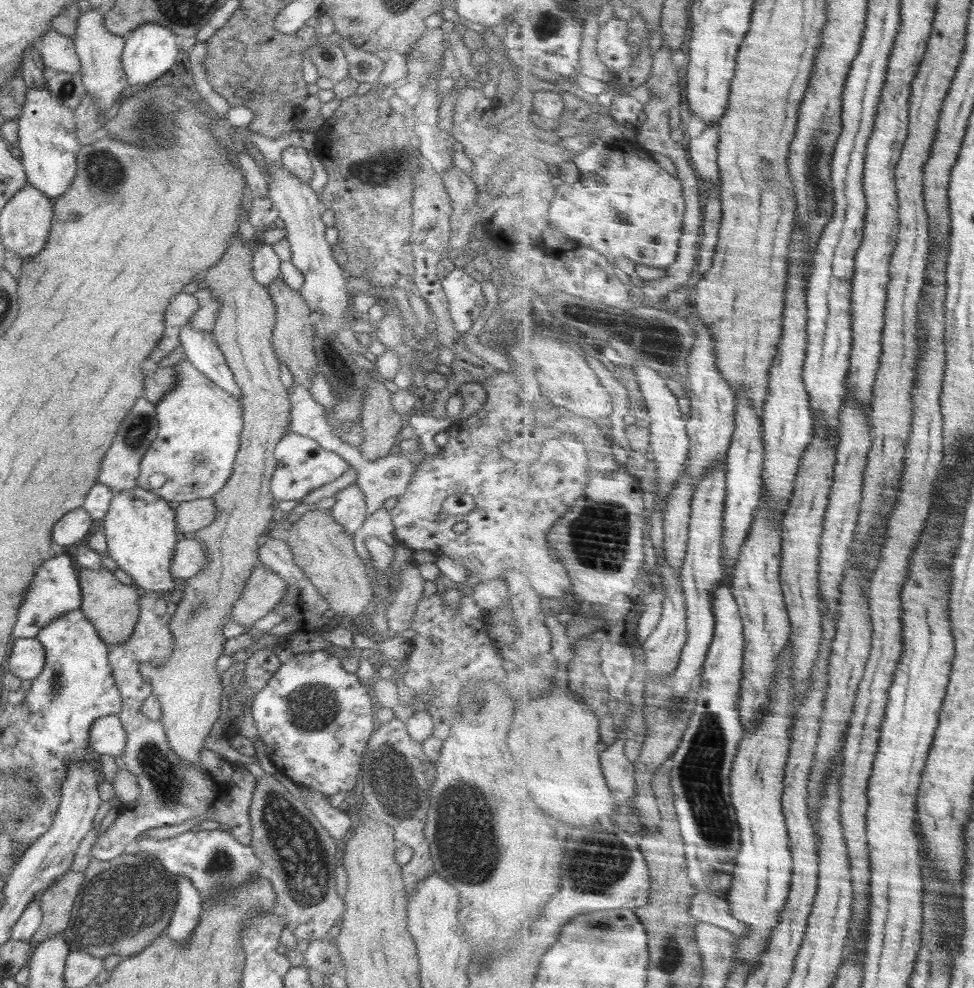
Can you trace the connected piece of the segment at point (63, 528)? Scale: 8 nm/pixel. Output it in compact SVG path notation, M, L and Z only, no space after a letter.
M76 508L68 514L64 514L52 532L52 540L60 546L72 546L85 542L89 535L93 520L84 508Z

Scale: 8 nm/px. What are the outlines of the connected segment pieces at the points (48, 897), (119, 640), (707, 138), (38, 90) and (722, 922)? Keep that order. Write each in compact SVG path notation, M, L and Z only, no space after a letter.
M68 869L55 883L40 892L38 901L43 918L36 934L29 941L32 946L52 935L64 936L84 875L84 872Z
M75 559L73 563L77 570L76 574L81 588L80 609L94 625L96 634L100 635L102 641L108 646L127 643L139 619L140 591L136 590L133 585L120 582L114 573L106 569L106 567L93 570L79 564Z
M720 122L708 126L699 137L691 140L689 147L691 159L709 188L722 188L723 185L719 166L721 125Z
M46 83L27 89L22 112L16 121L18 150L22 153L22 167L27 182L52 202L58 200L78 172L76 156L81 144L77 139L75 111L66 108L55 94L50 92Z
M699 892L693 898L691 913L695 916L694 918L698 918L699 922L708 922L721 926L733 932L737 938L751 932L750 925L746 925L746 922L734 918L730 902L726 898L712 893Z

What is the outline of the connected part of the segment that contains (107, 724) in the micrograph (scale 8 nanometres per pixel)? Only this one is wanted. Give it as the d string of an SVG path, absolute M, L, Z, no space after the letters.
M119 715L100 717L90 725L89 746L97 754L118 758L126 746L126 735Z

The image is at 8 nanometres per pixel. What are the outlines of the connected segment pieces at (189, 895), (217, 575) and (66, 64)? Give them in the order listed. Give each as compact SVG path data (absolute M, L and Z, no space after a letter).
M186 875L172 877L175 881L178 900L176 900L176 910L172 914L172 920L167 924L164 932L179 945L187 945L194 927L204 914L203 898Z
M240 235L229 240L229 245L221 259L204 271L204 280L212 293L212 299L220 299L220 307L216 322L212 329L212 337L223 352L225 361L230 367L234 380L241 390L241 406L243 411L243 429L236 453L234 468L226 484L211 498L216 506L214 522L202 527L194 533L207 554L207 565L192 578L183 581L184 593L177 602L177 609L169 622L170 633L174 638L172 658L157 668L144 663L140 666L141 676L150 679L151 693L158 697L161 705L161 723L164 727L169 745L183 760L196 766L199 754L204 749L204 739L209 736L212 726L220 716L222 683L216 662L221 656L227 642L222 635L223 626L231 620L231 610L241 597L247 579L252 576L253 569L259 562L258 537L266 534L272 522L278 516L276 500L271 493L271 478L278 466L273 455L276 444L283 438L287 426L290 425L291 404L289 392L280 380L280 360L275 353L272 340L275 325L275 306L267 288L264 288L253 275L253 244L245 243Z
M50 29L34 41L46 68L56 72L75 73L81 70L80 59L72 38Z

